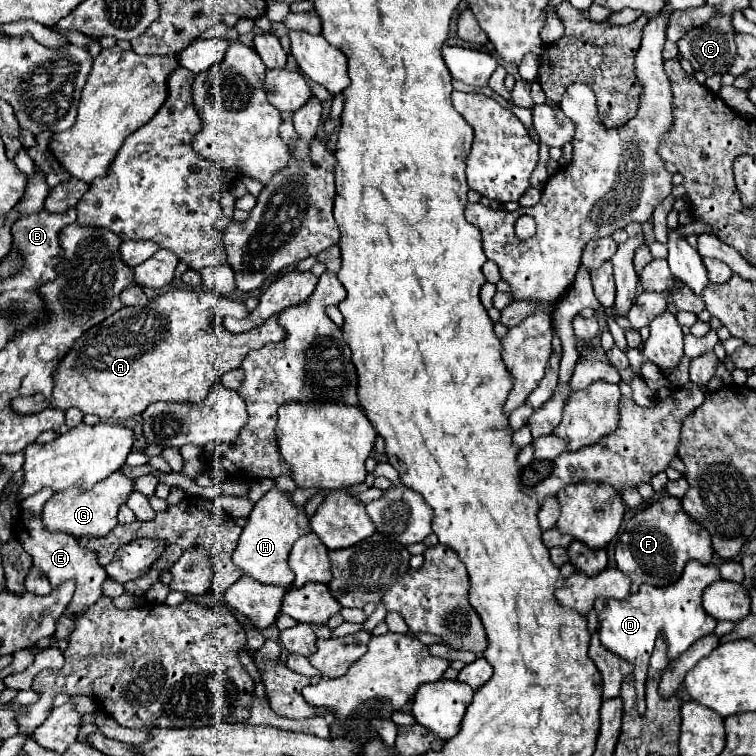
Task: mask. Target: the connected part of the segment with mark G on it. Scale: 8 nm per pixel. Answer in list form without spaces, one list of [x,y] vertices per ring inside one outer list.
[[[116,470],[110,474],[106,480],[94,484],[90,490],[82,490],[80,486],[72,486],[70,490],[62,490],[54,494],[44,510],[42,510],[42,520],[48,530],[62,530],[68,532],[76,538],[80,536],[104,536],[116,526],[116,514],[122,504],[130,498],[134,492],[134,478],[122,474],[122,470]]]

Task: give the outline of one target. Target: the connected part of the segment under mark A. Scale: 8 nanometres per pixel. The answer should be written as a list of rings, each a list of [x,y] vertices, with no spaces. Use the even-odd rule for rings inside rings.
[[[168,290],[156,298],[150,300],[148,306],[130,306],[122,308],[120,312],[106,318],[102,324],[92,326],[88,332],[84,332],[72,346],[72,350],[66,354],[66,358],[58,364],[56,376],[54,376],[54,392],[52,398],[44,398],[42,394],[26,396],[26,398],[14,398],[12,408],[18,414],[34,414],[42,412],[46,408],[78,408],[82,414],[94,414],[102,420],[122,420],[128,416],[142,414],[150,404],[166,400],[166,402],[202,402],[210,388],[230,370],[238,368],[242,360],[248,356],[248,352],[262,348],[268,342],[282,342],[284,330],[278,326],[278,314],[266,320],[262,328],[254,328],[244,334],[232,334],[230,332],[230,352],[224,350],[224,328],[218,326],[218,320],[232,316],[232,318],[244,318],[248,316],[248,310],[244,302],[224,298],[218,294],[210,294],[206,290]]]

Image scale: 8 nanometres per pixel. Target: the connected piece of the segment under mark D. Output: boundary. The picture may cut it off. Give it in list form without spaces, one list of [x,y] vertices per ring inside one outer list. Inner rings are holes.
[[[688,562],[686,570],[682,572],[682,578],[674,582],[674,586],[656,588],[656,586],[640,586],[640,592],[630,594],[624,600],[614,598],[598,598],[594,602],[594,610],[600,620],[600,640],[604,648],[618,654],[620,658],[628,660],[634,666],[634,678],[636,678],[636,694],[638,694],[638,710],[644,714],[644,684],[646,684],[646,672],[650,654],[654,648],[654,640],[662,636],[668,642],[668,658],[674,660],[682,652],[686,652],[698,638],[714,632],[716,620],[706,614],[702,608],[702,592],[712,584],[722,580],[718,574],[718,568],[714,564],[702,566],[700,562]]]

